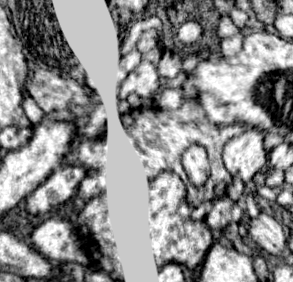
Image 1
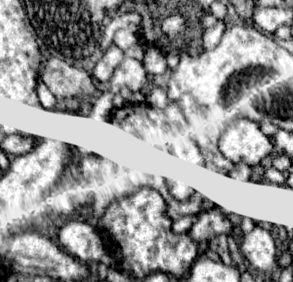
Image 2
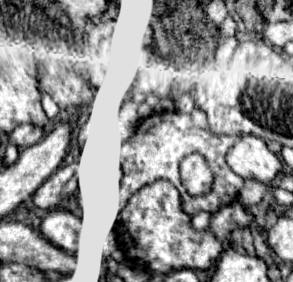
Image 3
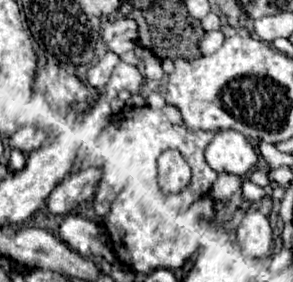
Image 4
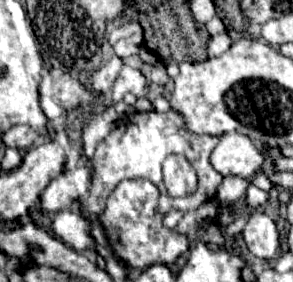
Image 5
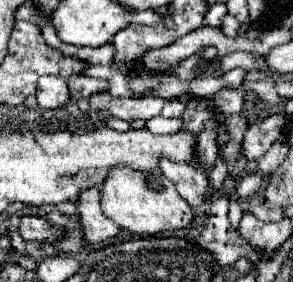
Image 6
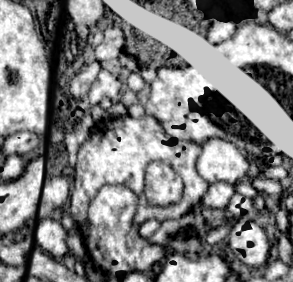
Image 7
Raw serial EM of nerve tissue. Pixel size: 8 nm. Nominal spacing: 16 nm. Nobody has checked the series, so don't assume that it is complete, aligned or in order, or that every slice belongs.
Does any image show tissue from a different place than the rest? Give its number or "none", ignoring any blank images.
6

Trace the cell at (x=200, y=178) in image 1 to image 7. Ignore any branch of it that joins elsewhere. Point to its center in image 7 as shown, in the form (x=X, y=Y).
(x=164, y=189)

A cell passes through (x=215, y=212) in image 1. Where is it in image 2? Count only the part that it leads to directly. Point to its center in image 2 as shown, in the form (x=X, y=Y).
(x=210, y=223)

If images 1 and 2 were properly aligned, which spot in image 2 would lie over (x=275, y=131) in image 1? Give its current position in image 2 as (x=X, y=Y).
(x=267, y=120)

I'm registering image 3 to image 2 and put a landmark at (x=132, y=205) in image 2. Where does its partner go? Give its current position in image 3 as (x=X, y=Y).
(x=151, y=197)

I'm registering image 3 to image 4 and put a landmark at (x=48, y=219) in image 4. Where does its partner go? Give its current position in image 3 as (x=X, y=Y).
(x=30, y=213)

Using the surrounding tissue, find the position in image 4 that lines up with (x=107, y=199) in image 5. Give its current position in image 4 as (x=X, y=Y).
(x=113, y=202)

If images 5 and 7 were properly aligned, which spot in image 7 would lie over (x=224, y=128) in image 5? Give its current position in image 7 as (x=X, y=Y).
(x=207, y=134)

